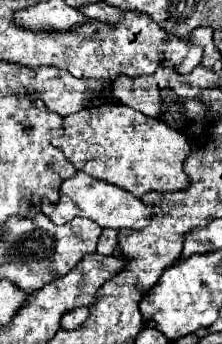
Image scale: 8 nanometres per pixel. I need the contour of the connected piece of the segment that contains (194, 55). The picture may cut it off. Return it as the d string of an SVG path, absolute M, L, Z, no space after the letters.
M190 45L188 57L182 61L182 65L178 65L178 67L176 67L176 71L178 71L178 73L190 73L194 67L198 67L198 65L200 65L200 61L202 61L202 51L200 51L200 47Z

